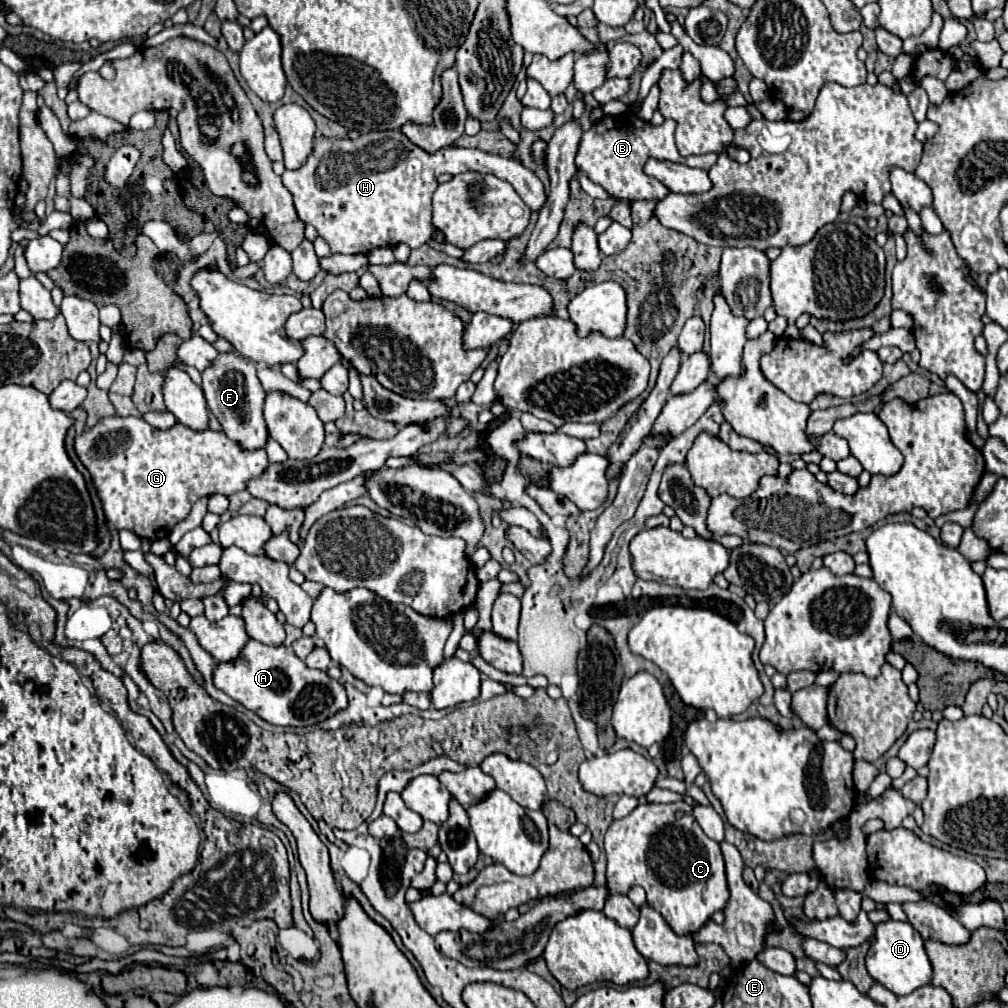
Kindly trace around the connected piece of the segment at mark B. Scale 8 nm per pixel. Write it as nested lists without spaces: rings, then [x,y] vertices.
[[[626,112],[614,118],[604,116],[602,122],[594,124],[588,132],[584,132],[578,154],[576,154],[576,166],[584,170],[594,184],[600,184],[616,200],[660,200],[662,196],[666,196],[668,188],[662,182],[646,176],[642,170],[644,162],[650,156],[658,160],[682,162],[682,164],[706,168],[706,170],[718,158],[714,154],[682,158],[674,144],[674,128],[676,128],[674,120],[664,120],[664,124],[654,128],[650,126],[650,122],[640,120],[634,112]]]

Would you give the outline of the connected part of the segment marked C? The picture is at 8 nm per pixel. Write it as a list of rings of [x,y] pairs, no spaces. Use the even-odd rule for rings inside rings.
[[[684,800],[674,804],[638,804],[628,816],[610,824],[604,836],[604,848],[608,856],[608,888],[614,888],[614,892],[618,894],[626,894],[630,886],[640,884],[646,890],[648,904],[656,912],[660,912],[666,924],[680,936],[698,932],[716,910],[722,910],[728,904],[730,890],[726,882],[720,844],[716,840],[710,840],[702,832],[700,824],[694,818],[692,806]],[[676,812],[682,812],[682,818],[676,818]]]

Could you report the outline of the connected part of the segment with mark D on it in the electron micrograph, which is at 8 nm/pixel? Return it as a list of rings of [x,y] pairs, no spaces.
[[[896,920],[876,924],[874,940],[866,954],[866,968],[876,982],[886,986],[894,994],[910,994],[916,988],[928,984],[932,978],[932,966],[926,956],[922,936],[908,922],[896,922]]]

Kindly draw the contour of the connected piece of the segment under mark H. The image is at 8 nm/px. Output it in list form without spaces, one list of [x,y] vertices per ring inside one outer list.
[[[400,130],[368,132],[368,134],[362,134],[358,140],[320,138],[314,142],[314,150],[308,156],[306,164],[300,166],[298,170],[284,170],[282,182],[294,198],[294,208],[298,212],[298,218],[304,222],[310,222],[318,230],[318,236],[322,236],[330,244],[332,252],[336,252],[336,254],[368,254],[374,248],[394,246],[398,242],[404,242],[410,248],[420,248],[424,242],[428,242],[432,236],[430,200],[432,200],[434,190],[438,188],[436,178],[444,172],[460,174],[460,172],[468,172],[468,170],[488,172],[488,174],[494,174],[502,180],[508,180],[514,186],[514,190],[520,194],[520,198],[532,210],[540,210],[546,200],[542,182],[536,178],[536,174],[532,170],[524,168],[520,162],[514,162],[504,156],[488,154],[482,150],[456,148],[456,146],[450,146],[450,148],[430,154],[430,152],[418,148],[416,144],[410,144],[410,140],[406,140],[406,136],[402,136]]]

